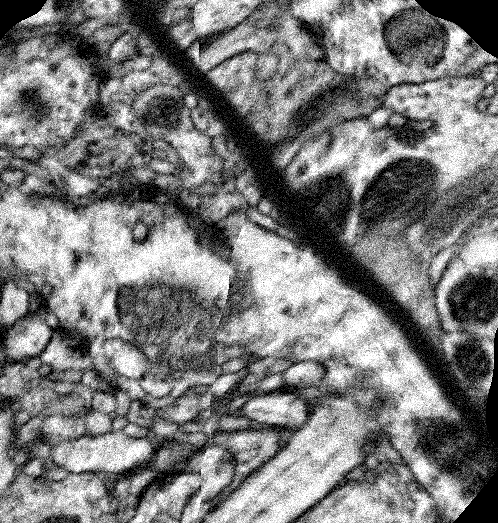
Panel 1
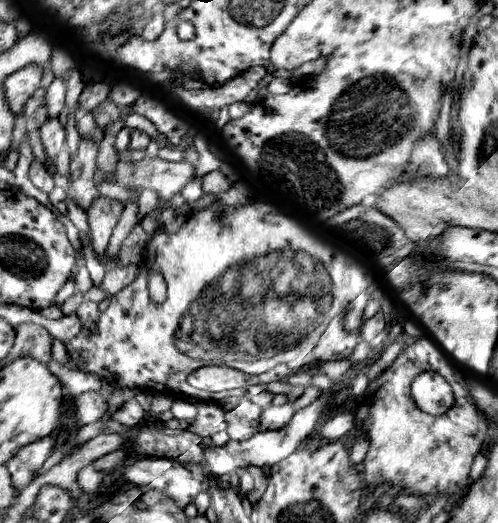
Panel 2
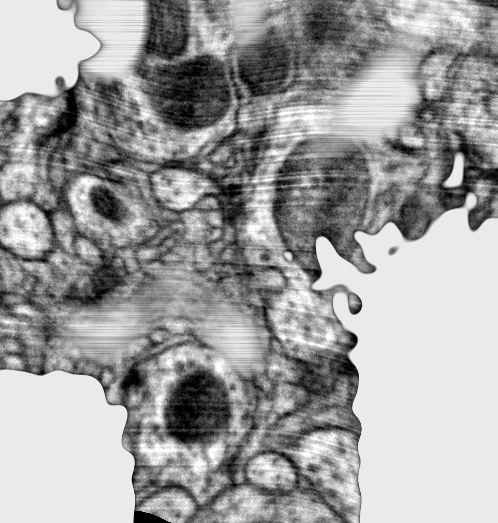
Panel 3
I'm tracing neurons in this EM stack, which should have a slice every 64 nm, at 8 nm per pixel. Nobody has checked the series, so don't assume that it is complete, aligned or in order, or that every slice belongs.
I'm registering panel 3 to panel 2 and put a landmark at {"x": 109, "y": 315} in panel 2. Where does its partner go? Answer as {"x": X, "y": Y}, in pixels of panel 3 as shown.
{"x": 285, "y": 340}

